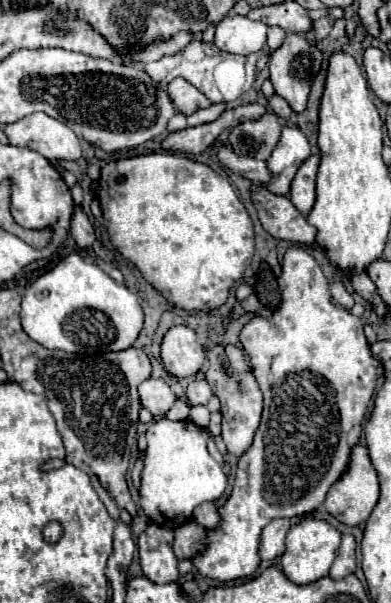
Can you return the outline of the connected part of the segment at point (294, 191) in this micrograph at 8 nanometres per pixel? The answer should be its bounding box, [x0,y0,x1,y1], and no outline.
[290,154,320,214]

